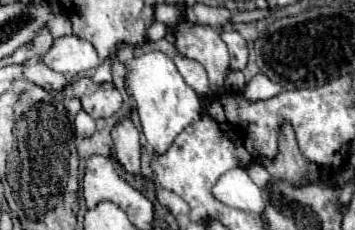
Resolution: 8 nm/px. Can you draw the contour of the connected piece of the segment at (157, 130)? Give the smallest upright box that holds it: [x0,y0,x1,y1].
[125,52,205,152]

